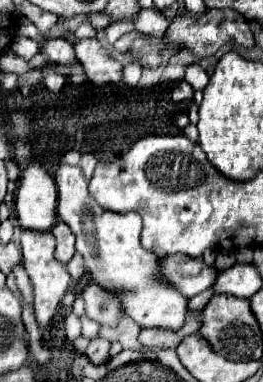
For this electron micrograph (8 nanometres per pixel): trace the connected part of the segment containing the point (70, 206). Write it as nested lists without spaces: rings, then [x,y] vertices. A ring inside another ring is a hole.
[[[59,163],[55,171],[55,183],[57,183],[57,215],[77,235],[77,253],[83,255],[85,269],[89,271],[91,281],[99,283],[105,289],[109,287],[115,291],[123,291],[121,293],[123,309],[139,327],[155,327],[171,331],[181,329],[187,315],[187,299],[159,279],[157,255],[145,251],[139,245],[141,217],[131,211],[129,213],[105,211],[89,195],[87,179],[79,165]]]

